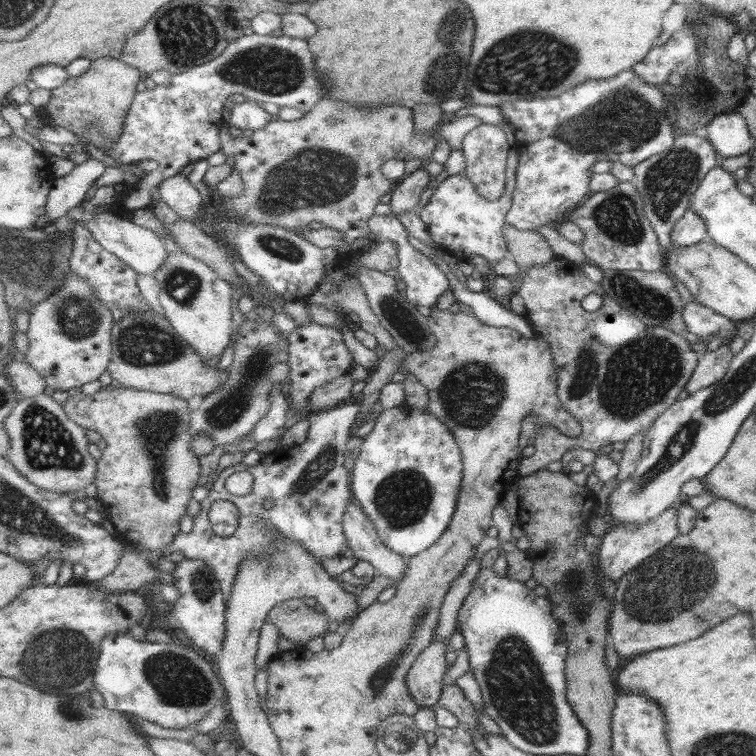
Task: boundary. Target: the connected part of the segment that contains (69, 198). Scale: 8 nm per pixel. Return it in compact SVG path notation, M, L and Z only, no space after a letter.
M90 158L85 163L76 165L67 176L59 178L47 204L52 222L64 218L74 207L87 200L90 188L96 185L108 168L108 164L102 160Z

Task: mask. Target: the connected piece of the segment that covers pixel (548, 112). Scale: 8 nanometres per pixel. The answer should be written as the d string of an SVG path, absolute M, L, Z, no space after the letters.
M633 69L622 71L616 76L608 78L608 80L590 80L590 82L584 82L572 90L566 90L564 94L555 96L554 98L538 98L528 99L525 101L514 101L514 102L502 102L501 106L498 106L501 110L502 116L508 120L514 127L516 135L516 143L514 145L517 151L517 169L516 169L516 188L512 191L511 207L506 213L505 222L515 226L518 230L537 230L539 226L543 224L549 224L555 226L556 223L562 222L566 219L565 214L573 209L578 203L582 202L586 196L590 196L593 192L589 190L589 178L592 174L591 169L593 168L596 161L608 160L612 162L620 162L628 167L634 167L638 163L651 158L654 154L660 154L670 150L671 146L674 145L674 137L679 133L679 130L675 128L675 125L670 123L665 112L665 103L663 99L664 93L656 89L654 84L646 84L644 80L640 80L640 77L635 73Z

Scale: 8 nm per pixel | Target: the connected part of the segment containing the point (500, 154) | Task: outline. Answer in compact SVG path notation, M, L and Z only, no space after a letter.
M480 124L478 128L466 134L464 149L462 149L466 158L466 178L472 182L474 190L490 202L498 200L506 190L506 162L511 148L500 126Z

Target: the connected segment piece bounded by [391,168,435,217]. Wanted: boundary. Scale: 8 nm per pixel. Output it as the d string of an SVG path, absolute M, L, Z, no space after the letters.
M426 168L418 169L404 180L395 183L391 202L392 214L398 217L407 210L418 209L418 204L422 202L422 194L433 185L435 177L426 171Z

